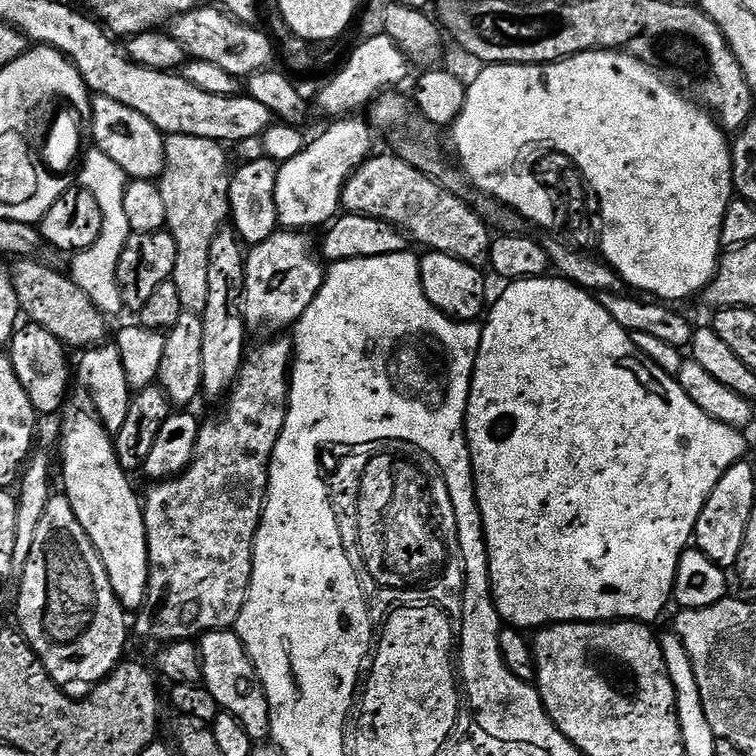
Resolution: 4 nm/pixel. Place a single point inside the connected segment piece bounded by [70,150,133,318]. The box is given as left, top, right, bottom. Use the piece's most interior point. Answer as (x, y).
(95, 271)

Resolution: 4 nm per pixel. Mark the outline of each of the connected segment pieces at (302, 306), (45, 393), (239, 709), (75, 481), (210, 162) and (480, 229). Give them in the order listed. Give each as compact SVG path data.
M278 230L266 238L266 242L247 249L244 262L244 320L248 323L249 333L276 334L291 329L300 321L302 314L306 314L310 302L314 302L324 281L326 268L318 255L317 245L315 248L308 236L311 235L300 230Z
M31 322L17 327L12 336L10 359L14 372L18 374L18 382L22 382L22 390L26 390L34 410L41 417L54 415L68 396L68 383L73 383L74 372L70 364L68 368L67 354L69 355L66 345L58 338L54 338L50 330Z
M235 631L205 632L199 637L200 665L202 666L202 683L214 694L214 702L222 712L228 712L238 722L242 722L242 730L250 734L254 742L264 742L271 737L270 706L264 693L262 682L252 665L252 659L244 649L244 644Z
M87 410L88 412L72 412L64 420L64 437L60 440L60 460L58 456L58 464L64 467L64 488L63 495L67 496L70 506L74 506L74 514L78 514L78 522L82 522L82 530L86 530L86 534L90 538L90 542L94 546L94 550L98 550L98 554L102 558L102 566L106 566L106 574L110 578L110 586L114 586L114 594L120 600L125 610L139 610L144 607L144 599L147 594L148 584L148 547L146 546L146 526L144 525L144 509L142 507L141 497L136 496L136 492L132 489L129 473L125 472L124 468L118 462L116 457L116 445L113 437L104 429L104 424L100 421L99 416L95 411Z
M190 134L168 136L164 141L166 166L160 175L162 202L166 205L166 230L178 246L172 281L178 286L185 312L204 312L209 292L210 242L229 219L230 167L225 145L219 140L194 138Z
M373 154L346 182L340 203L345 213L362 214L394 225L409 241L416 243L417 240L421 249L450 254L467 264L487 265L493 233L475 207L463 204L460 198L440 181L419 172L413 164L407 164L403 156Z

